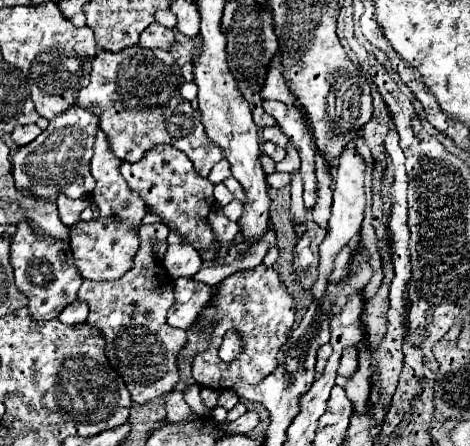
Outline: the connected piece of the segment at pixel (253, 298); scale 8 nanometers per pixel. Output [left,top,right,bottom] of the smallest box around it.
[192,264,296,390]

